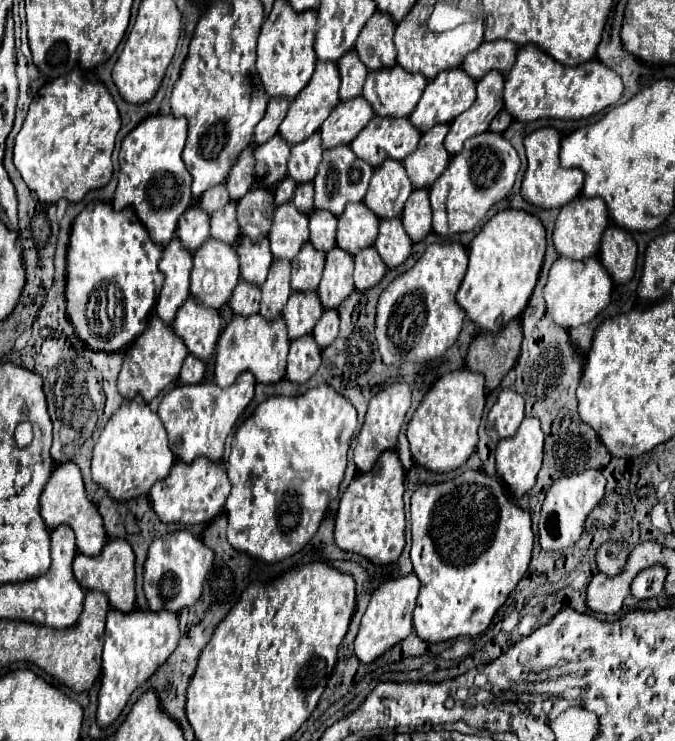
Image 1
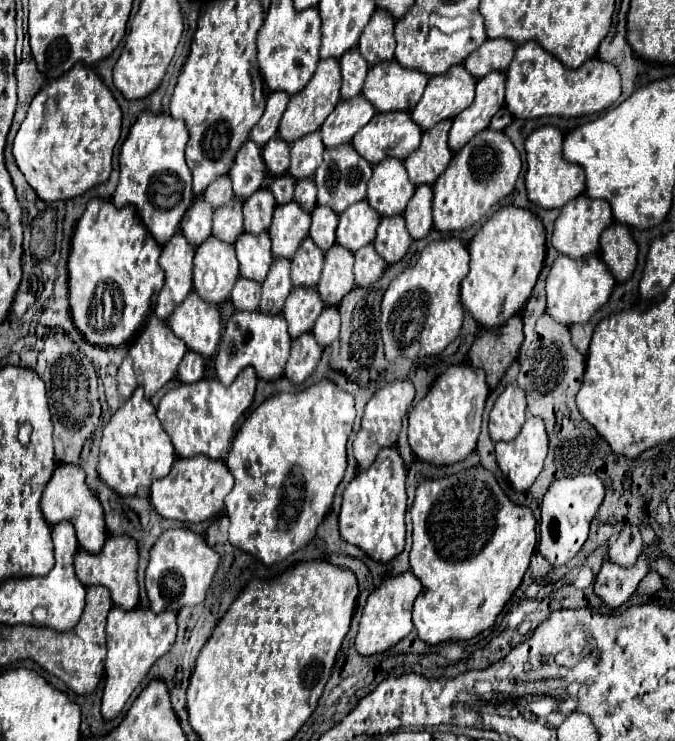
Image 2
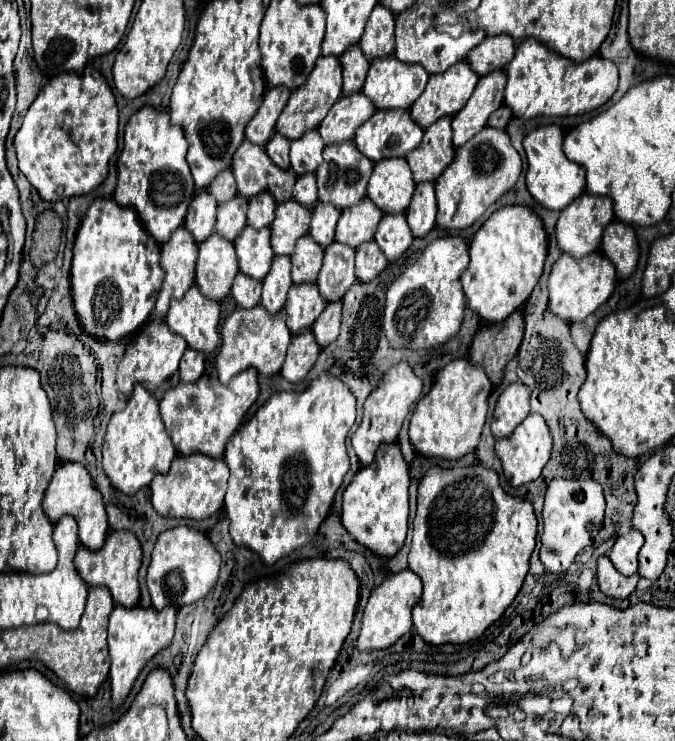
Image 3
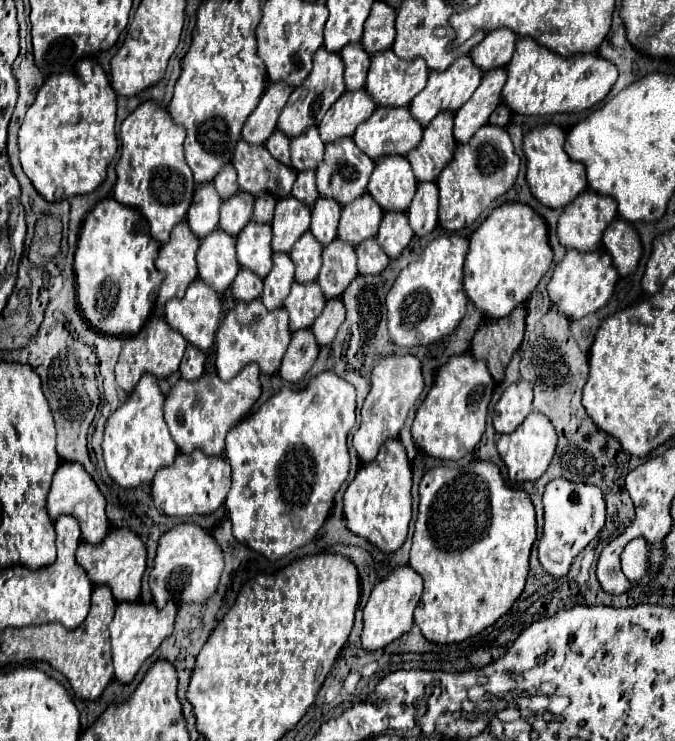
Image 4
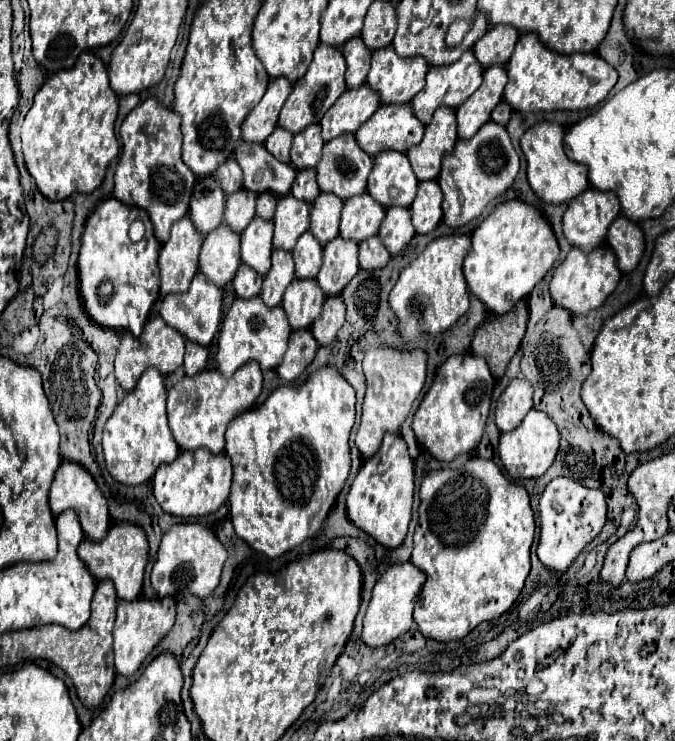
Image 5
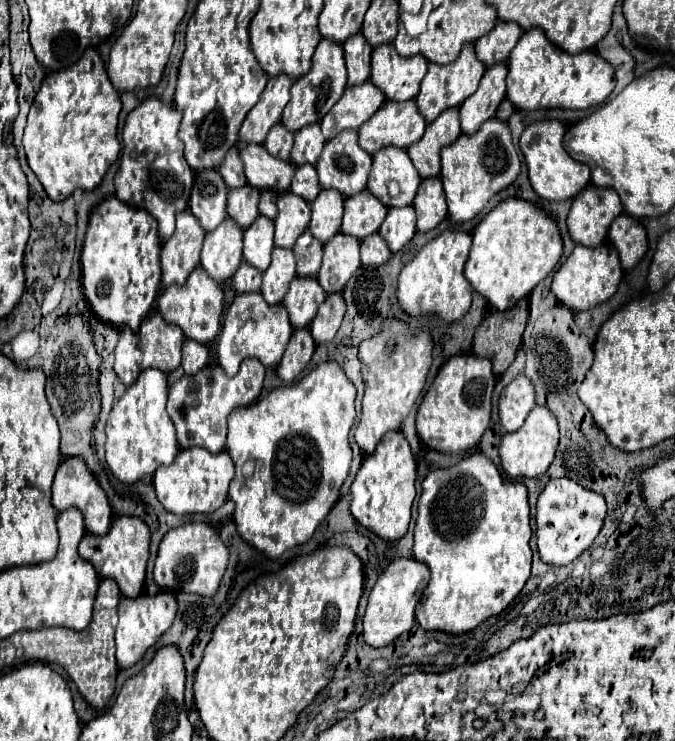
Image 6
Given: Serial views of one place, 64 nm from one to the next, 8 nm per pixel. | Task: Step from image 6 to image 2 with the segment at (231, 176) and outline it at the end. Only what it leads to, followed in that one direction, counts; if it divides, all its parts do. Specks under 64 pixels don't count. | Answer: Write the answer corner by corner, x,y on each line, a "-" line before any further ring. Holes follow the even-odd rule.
228,174
226,176
220,176
220,180
214,180
202,194
214,208
220,208
224,204
228,204
232,198
234,198
234,192
232,192
232,180
228,180

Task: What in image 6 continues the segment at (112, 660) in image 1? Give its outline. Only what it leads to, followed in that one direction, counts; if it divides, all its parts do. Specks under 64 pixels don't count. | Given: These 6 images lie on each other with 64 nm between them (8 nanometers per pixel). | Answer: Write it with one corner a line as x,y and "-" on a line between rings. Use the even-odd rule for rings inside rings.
158,592
154,596
142,594
136,598
122,598
118,604
118,626
116,626
116,660
120,668
134,666
144,652
170,628
176,618
178,602
174,592

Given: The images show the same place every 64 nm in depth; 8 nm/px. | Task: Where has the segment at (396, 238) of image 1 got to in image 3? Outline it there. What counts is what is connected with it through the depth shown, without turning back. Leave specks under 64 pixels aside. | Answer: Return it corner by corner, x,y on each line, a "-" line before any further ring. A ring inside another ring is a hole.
384,214
378,226
378,232
374,236
376,244
384,252
384,256
394,262
398,260
408,246
412,244
412,232
408,228
406,216
404,214

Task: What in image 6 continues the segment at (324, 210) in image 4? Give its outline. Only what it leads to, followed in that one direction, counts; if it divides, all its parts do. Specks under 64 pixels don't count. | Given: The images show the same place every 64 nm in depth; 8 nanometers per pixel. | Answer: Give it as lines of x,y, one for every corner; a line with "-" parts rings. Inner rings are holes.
320,190
320,196
310,204
312,206
310,232
322,244
328,242
336,232
340,232
342,204
344,198
332,190

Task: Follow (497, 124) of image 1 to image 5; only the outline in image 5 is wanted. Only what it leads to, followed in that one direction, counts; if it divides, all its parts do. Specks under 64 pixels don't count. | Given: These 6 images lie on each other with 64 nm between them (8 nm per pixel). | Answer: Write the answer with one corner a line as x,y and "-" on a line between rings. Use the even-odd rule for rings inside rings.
502,100
502,102
498,104
498,108
492,112
492,120
498,122
498,124
506,124
506,122
510,120
510,114
512,114
510,104
508,104
506,100

